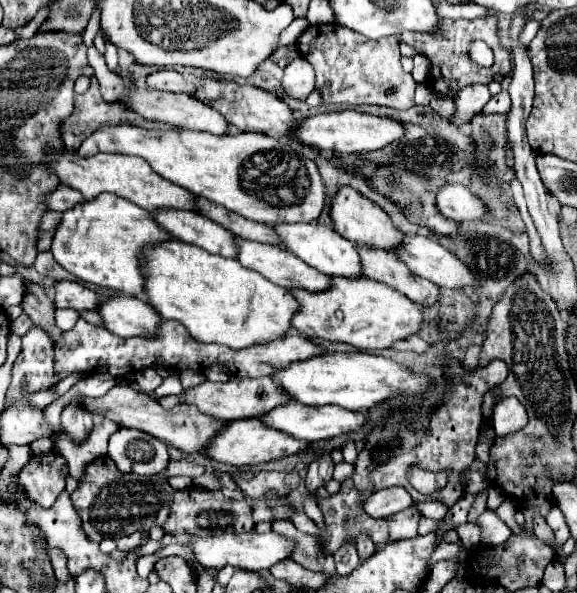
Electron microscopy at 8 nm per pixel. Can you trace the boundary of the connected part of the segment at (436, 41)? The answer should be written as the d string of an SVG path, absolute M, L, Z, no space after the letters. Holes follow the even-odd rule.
M479 17L479 19L473 19L473 21L469 21L469 19L457 19L457 21L441 19L435 33L413 33L411 31L411 33L401 33L399 37L431 61L431 71L429 71L427 85L437 95L445 95L445 97L453 99L463 87L467 87L471 83L491 83L495 73L503 73L503 75L511 73L509 51L499 45L497 17ZM471 39L483 39L493 49L493 53L495 53L493 67L487 69L487 67L479 67L479 65L471 63L471 59L467 57L467 47L469 47Z

